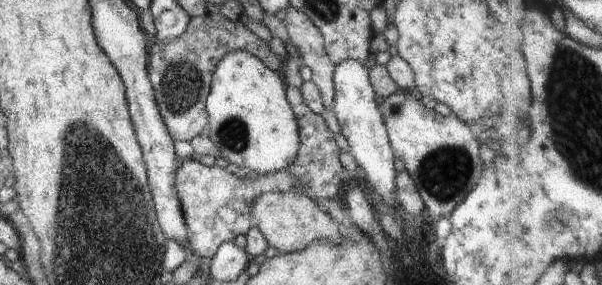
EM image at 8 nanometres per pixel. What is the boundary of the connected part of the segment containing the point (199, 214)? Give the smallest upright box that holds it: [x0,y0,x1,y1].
[175,157,304,259]

